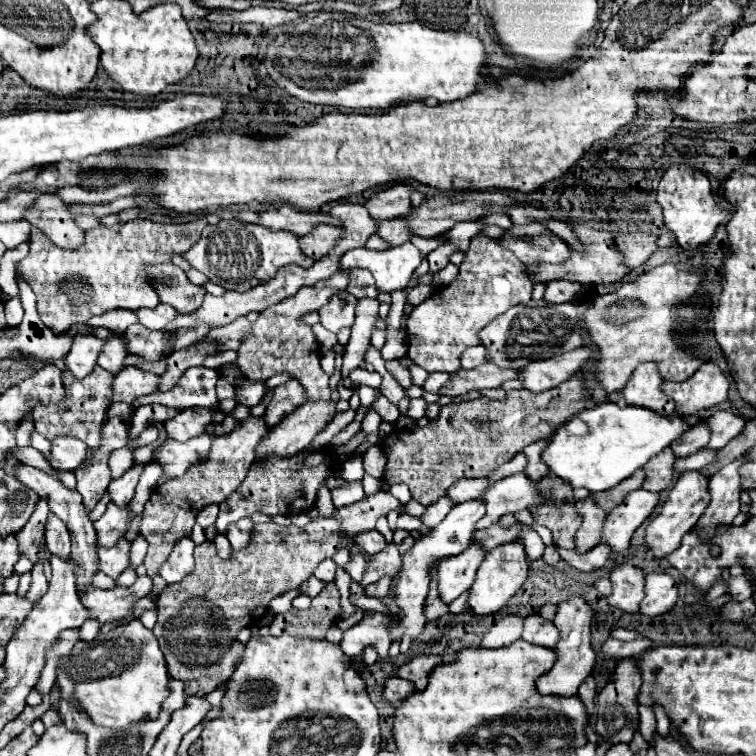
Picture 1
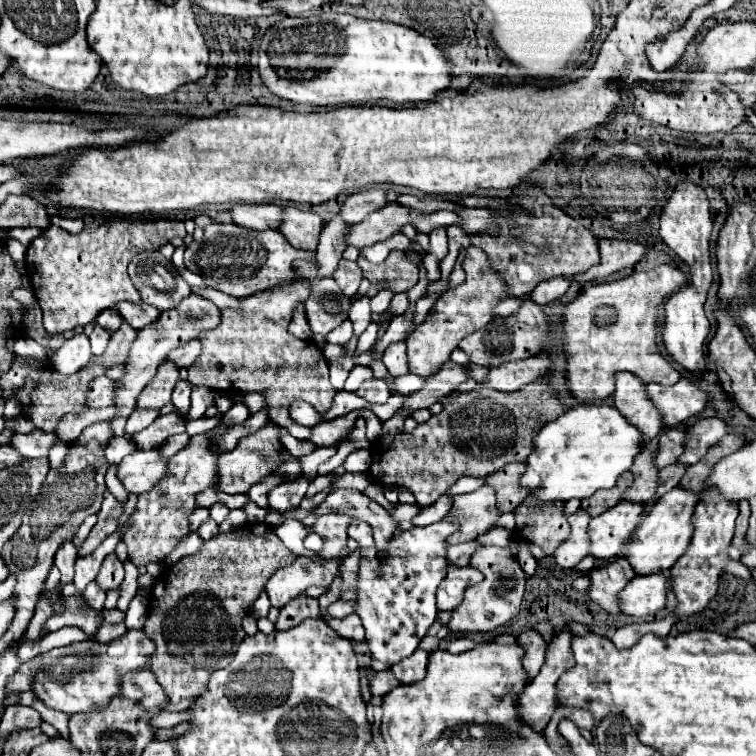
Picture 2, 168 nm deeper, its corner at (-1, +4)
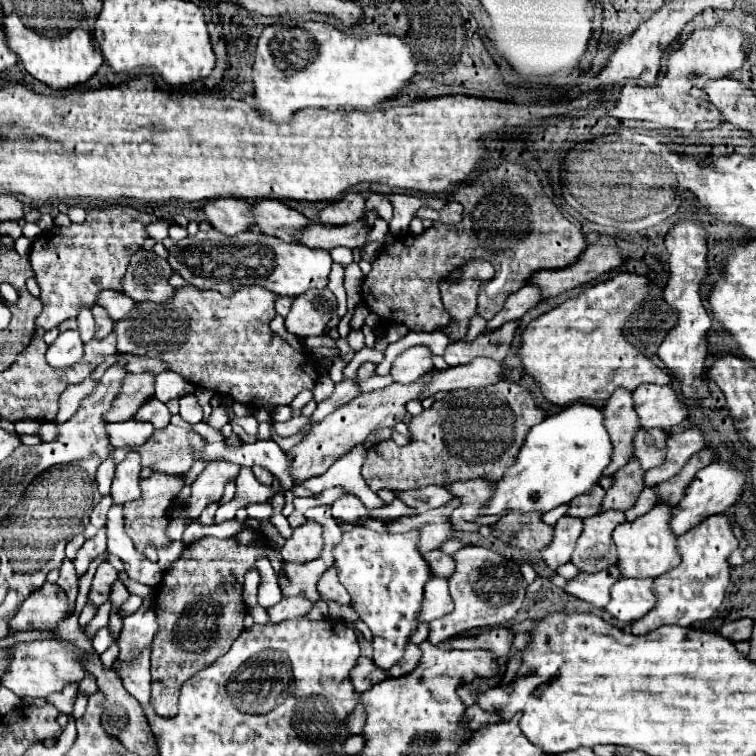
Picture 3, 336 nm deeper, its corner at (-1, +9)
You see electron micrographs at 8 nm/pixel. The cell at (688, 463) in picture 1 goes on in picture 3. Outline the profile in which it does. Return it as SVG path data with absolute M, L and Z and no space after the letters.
M646 486L646 488L640 492L640 496L638 496L638 506L630 508L630 510L626 512L626 518L628 518L628 520L636 520L638 516L646 514L654 504L658 504L656 488L654 488L654 486Z

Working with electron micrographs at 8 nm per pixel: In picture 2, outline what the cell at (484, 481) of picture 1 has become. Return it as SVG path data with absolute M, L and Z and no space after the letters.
M442 495L442 499L438 499L438 503L424 507L418 511L418 515L412 519L412 525L430 525L434 521L440 521L452 507L452 499Z

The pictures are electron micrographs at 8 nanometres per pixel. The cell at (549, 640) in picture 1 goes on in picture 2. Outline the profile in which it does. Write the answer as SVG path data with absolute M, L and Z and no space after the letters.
M528 629L528 631L524 631L524 633L518 637L518 645L524 647L522 667L524 667L526 675L528 675L528 681L532 681L532 679L538 675L538 671L540 671L540 667L542 667L542 663L544 663L546 643L544 643L544 639L542 639L536 631Z

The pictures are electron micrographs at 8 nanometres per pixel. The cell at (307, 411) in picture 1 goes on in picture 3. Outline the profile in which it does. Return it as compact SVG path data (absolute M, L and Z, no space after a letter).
M210 462L192 482L192 498L184 516L196 520L204 506L218 502L220 496L224 494L226 484L234 480L240 474L240 470L242 466L232 462Z

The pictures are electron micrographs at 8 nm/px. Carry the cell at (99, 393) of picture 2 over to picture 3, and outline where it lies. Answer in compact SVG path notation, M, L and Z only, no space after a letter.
M86 378L86 382L80 382L80 384L68 386L60 396L60 410L58 410L56 422L70 420L76 414L80 402L94 390L94 386L96 386L96 382L92 378Z

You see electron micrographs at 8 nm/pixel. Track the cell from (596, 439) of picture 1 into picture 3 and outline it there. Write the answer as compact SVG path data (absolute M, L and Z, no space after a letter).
M584 402L566 406L558 414L552 414L538 426L530 428L516 464L502 476L496 486L498 490L482 514L500 514L504 508L518 512L548 512L560 504L566 504L578 494L592 490L610 464L612 452L602 410Z

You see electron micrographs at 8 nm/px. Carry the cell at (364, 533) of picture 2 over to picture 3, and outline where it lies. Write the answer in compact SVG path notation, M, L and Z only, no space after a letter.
M342 496L332 504L332 516L342 522L356 524L360 520L368 520L368 510L356 496Z

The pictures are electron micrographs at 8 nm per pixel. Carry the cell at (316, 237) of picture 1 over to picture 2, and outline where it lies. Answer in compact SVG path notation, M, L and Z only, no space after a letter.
M286 207L280 219L278 231L296 249L316 249L316 241L322 231L322 219L312 211L302 211L296 207Z

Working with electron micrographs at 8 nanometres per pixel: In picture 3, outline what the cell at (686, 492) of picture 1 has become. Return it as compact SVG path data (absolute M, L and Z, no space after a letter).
M656 504L648 514L636 518L634 522L620 524L612 538L618 546L618 566L622 570L622 576L626 578L648 578L648 576L660 576L680 562L678 546L676 546L676 534L670 530L670 514L674 506L662 506Z

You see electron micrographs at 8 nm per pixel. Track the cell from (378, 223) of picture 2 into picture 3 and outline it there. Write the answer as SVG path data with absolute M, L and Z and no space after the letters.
M366 220L352 222L350 226L330 226L322 222L310 222L298 242L308 248L322 248L322 250L332 250L336 246L358 248L366 244L370 230L372 228L366 224Z

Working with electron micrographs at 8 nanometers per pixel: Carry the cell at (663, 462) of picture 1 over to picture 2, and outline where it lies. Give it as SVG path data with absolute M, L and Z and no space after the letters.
M642 449L632 467L630 473L634 475L634 483L622 493L622 501L628 503L650 503L654 499L656 491L656 481L658 481L658 469L654 467L654 451L652 449Z

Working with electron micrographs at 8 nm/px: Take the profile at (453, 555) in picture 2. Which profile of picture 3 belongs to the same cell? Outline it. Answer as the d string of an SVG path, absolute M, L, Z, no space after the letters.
M432 550L424 554L430 562L430 570L434 576L450 576L454 574L454 558L442 550Z

